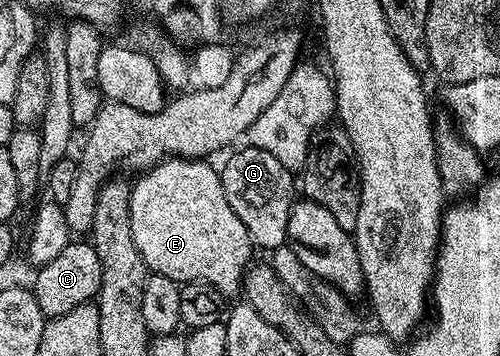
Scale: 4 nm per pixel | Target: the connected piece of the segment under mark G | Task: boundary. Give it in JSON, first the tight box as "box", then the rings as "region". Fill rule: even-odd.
{"box":[219,147,298,251],"region":[[[245,147],[240,149],[219,170],[220,182],[226,203],[242,219],[248,238],[257,250],[271,251],[279,249],[287,242],[288,224],[292,202],[298,193],[298,185],[292,182],[293,170],[282,167],[270,151]]]}

